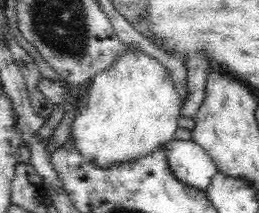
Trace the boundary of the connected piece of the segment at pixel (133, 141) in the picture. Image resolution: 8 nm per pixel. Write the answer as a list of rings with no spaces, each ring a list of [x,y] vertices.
[[[128,41],[123,42],[122,50],[114,61],[92,79],[88,96],[87,108],[75,115],[70,128],[77,149],[93,163],[103,166],[131,160],[149,154],[153,149],[173,140],[175,130],[178,128],[177,119],[180,117],[183,105],[181,97],[179,97],[171,73],[167,71],[165,65],[139,45]]]

